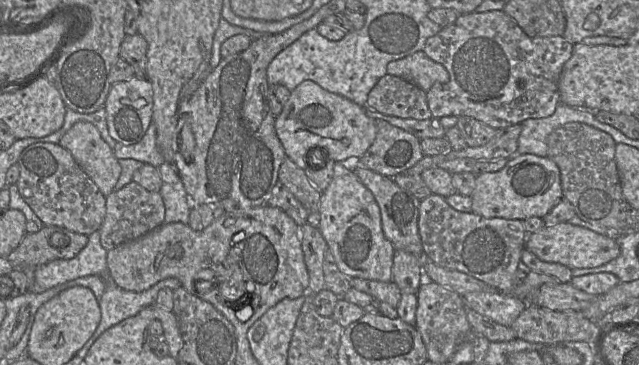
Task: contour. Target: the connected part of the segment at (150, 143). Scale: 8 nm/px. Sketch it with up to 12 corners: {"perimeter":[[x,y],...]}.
{"perimeter":[[156,125],[132,145],[116,144],[115,157],[159,167],[165,162],[156,145]]}

